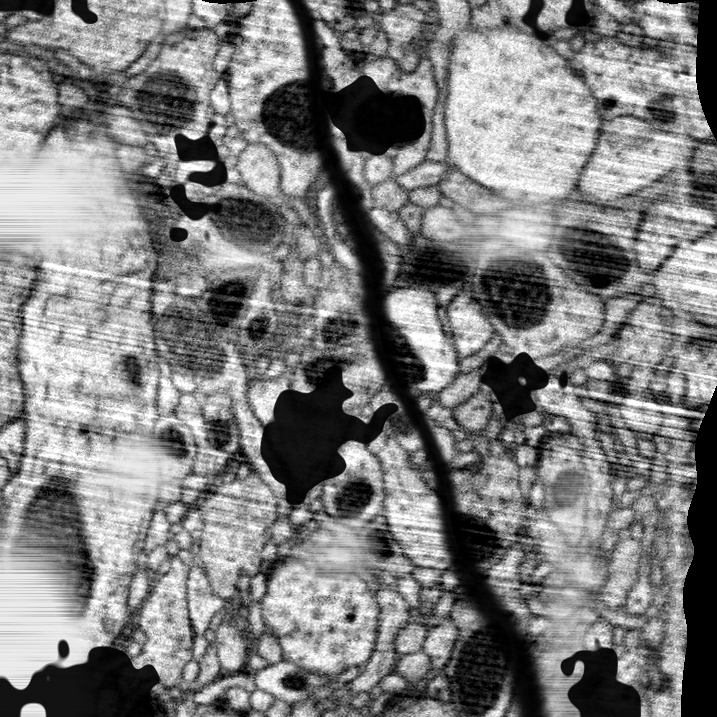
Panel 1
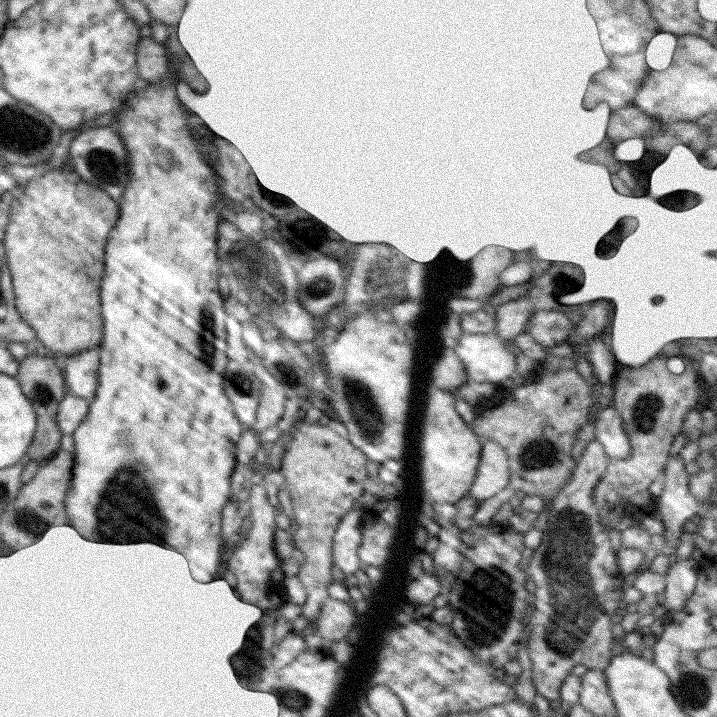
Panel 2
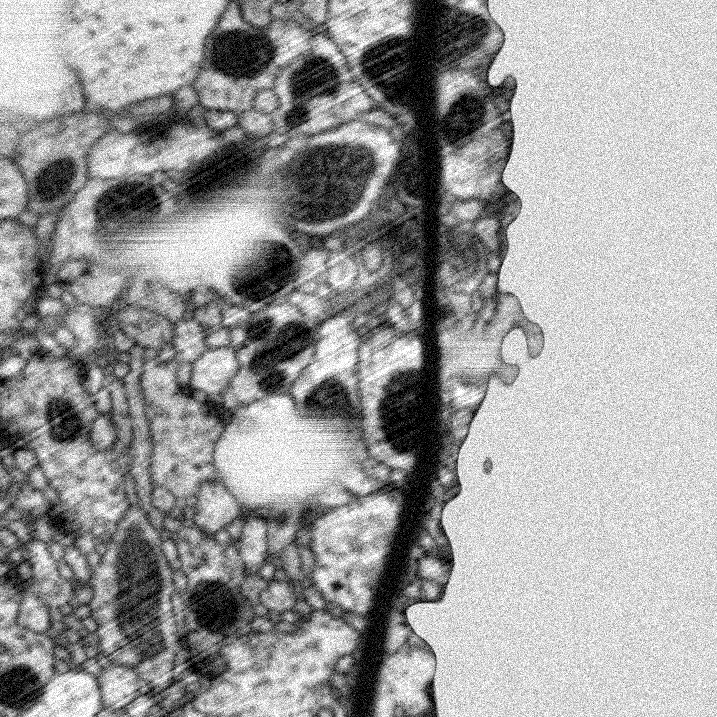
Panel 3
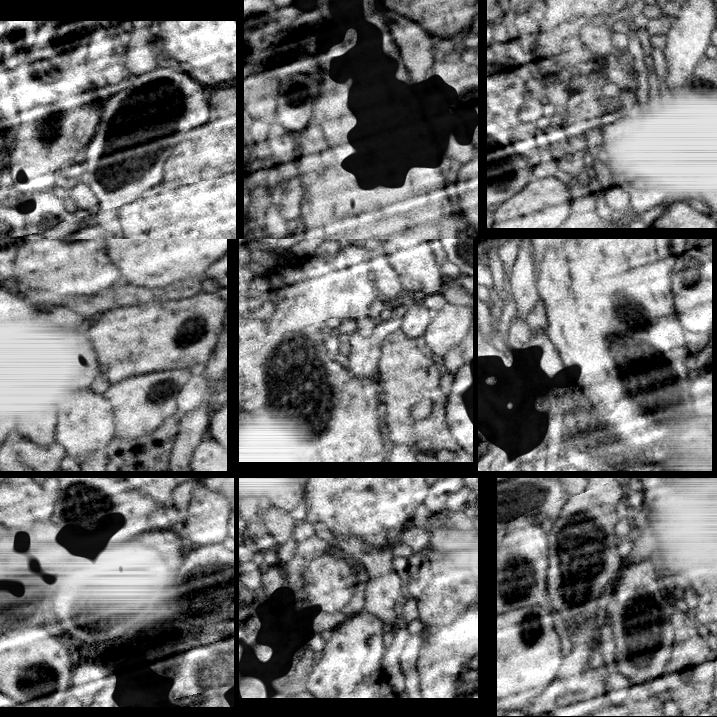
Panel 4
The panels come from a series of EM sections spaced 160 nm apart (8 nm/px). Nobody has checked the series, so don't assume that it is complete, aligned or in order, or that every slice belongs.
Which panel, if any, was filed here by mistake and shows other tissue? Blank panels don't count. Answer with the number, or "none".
none

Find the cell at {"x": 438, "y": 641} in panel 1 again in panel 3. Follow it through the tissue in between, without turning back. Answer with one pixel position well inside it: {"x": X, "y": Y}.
{"x": 251, "y": 547}

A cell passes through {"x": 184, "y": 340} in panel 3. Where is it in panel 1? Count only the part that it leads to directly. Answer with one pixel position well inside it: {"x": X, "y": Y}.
{"x": 466, "y": 386}

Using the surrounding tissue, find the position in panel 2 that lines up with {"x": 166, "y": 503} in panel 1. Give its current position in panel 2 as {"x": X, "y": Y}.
{"x": 252, "y": 448}

